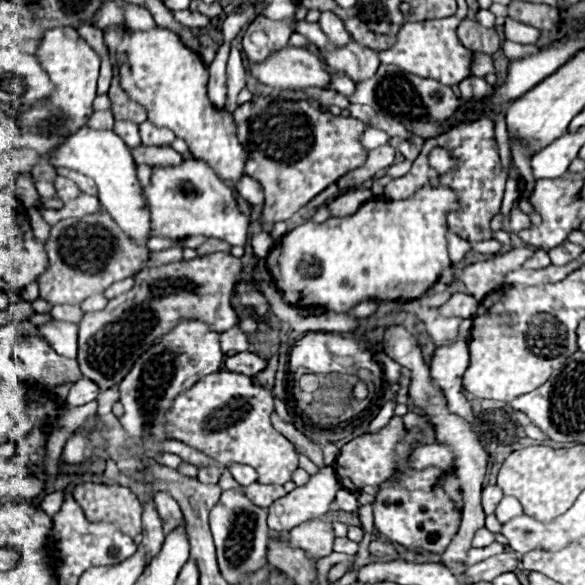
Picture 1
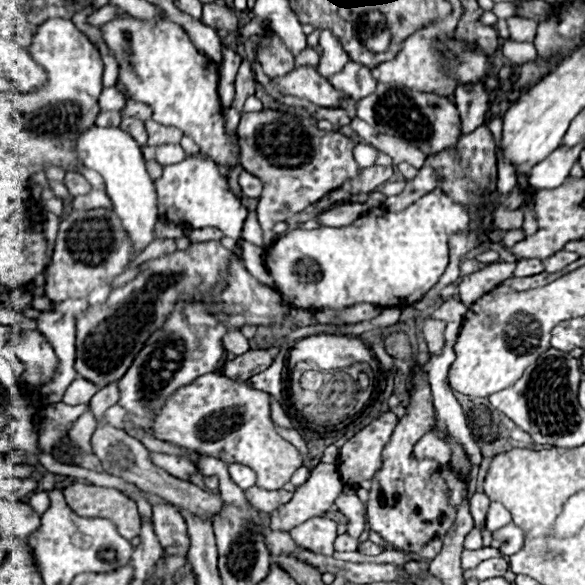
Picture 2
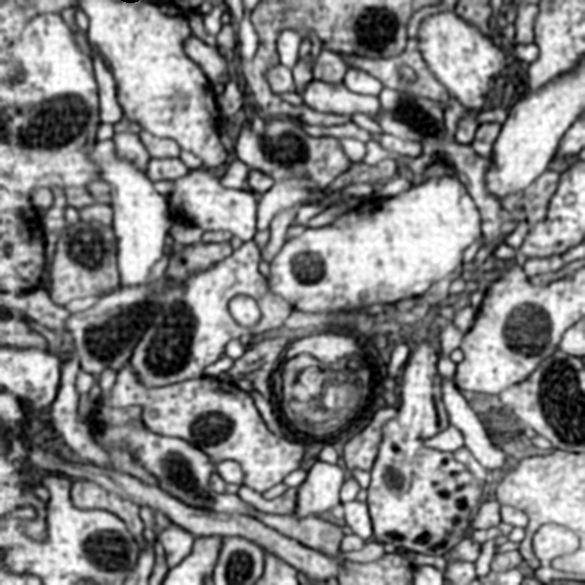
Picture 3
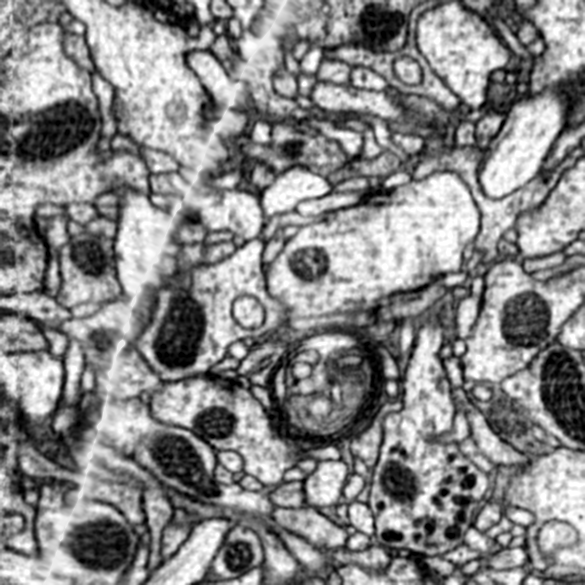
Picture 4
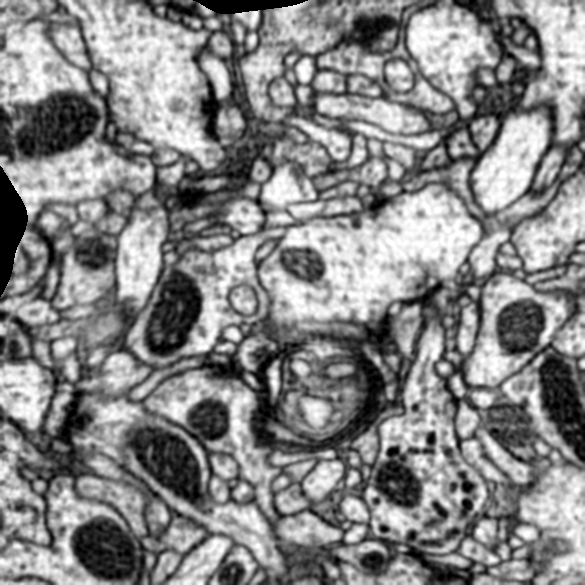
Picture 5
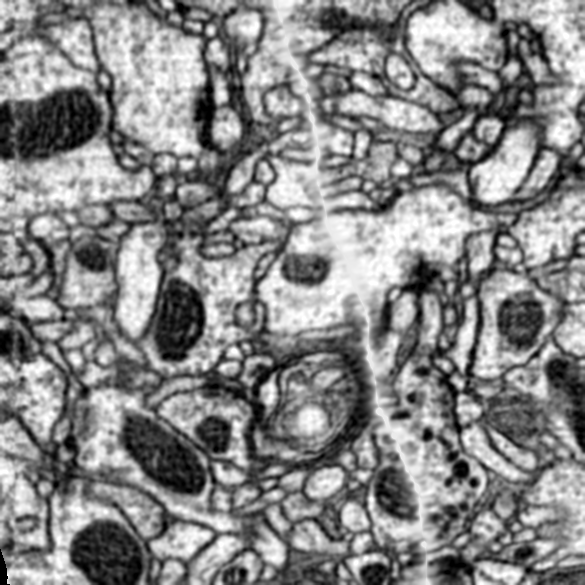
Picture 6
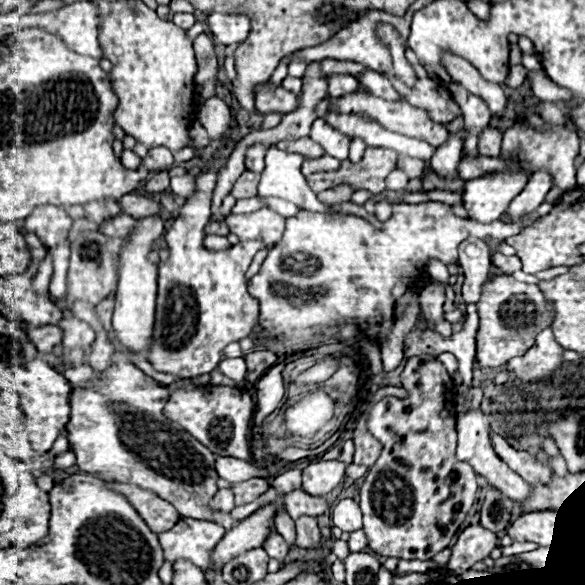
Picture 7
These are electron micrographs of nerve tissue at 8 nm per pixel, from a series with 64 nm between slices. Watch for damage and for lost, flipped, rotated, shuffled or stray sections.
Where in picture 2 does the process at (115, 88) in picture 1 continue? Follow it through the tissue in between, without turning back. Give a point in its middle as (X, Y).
(138, 111)

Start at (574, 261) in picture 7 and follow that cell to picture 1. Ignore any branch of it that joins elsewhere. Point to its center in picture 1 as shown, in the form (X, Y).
(558, 200)

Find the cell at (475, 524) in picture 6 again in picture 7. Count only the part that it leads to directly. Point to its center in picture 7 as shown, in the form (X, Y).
(475, 544)

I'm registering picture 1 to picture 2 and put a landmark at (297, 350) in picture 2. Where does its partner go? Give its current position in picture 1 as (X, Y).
(294, 352)

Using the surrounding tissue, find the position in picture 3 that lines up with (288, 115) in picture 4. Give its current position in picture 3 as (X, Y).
(286, 119)

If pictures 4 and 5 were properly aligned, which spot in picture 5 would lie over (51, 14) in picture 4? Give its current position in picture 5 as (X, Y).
(46, 8)

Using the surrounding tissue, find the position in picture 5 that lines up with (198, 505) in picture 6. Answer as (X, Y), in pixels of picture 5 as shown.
(193, 502)

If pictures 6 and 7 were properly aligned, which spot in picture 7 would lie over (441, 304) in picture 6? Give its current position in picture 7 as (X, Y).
(442, 302)

